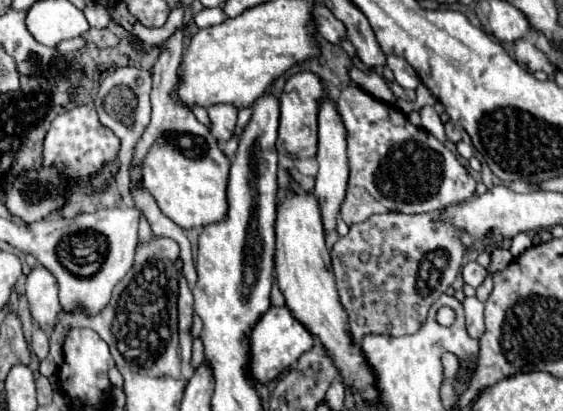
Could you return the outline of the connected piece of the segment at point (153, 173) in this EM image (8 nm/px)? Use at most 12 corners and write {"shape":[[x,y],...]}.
{"shape":[[183,29],[153,65],[155,143],[141,179],[183,229],[227,213],[229,159],[175,77]]}

